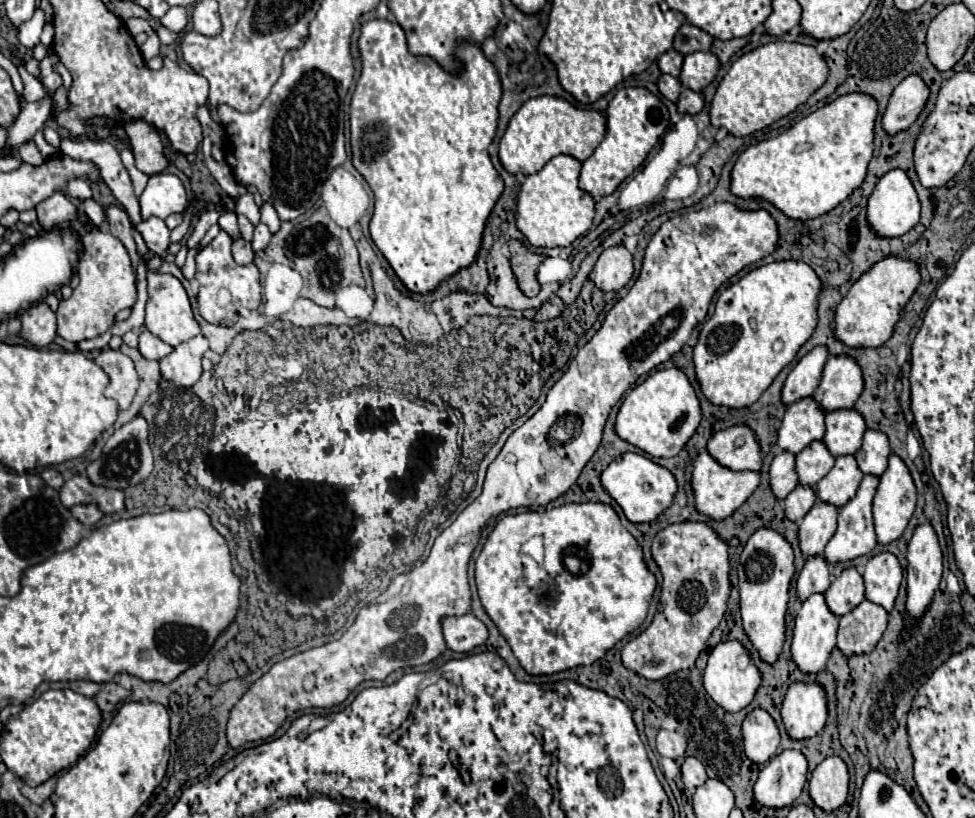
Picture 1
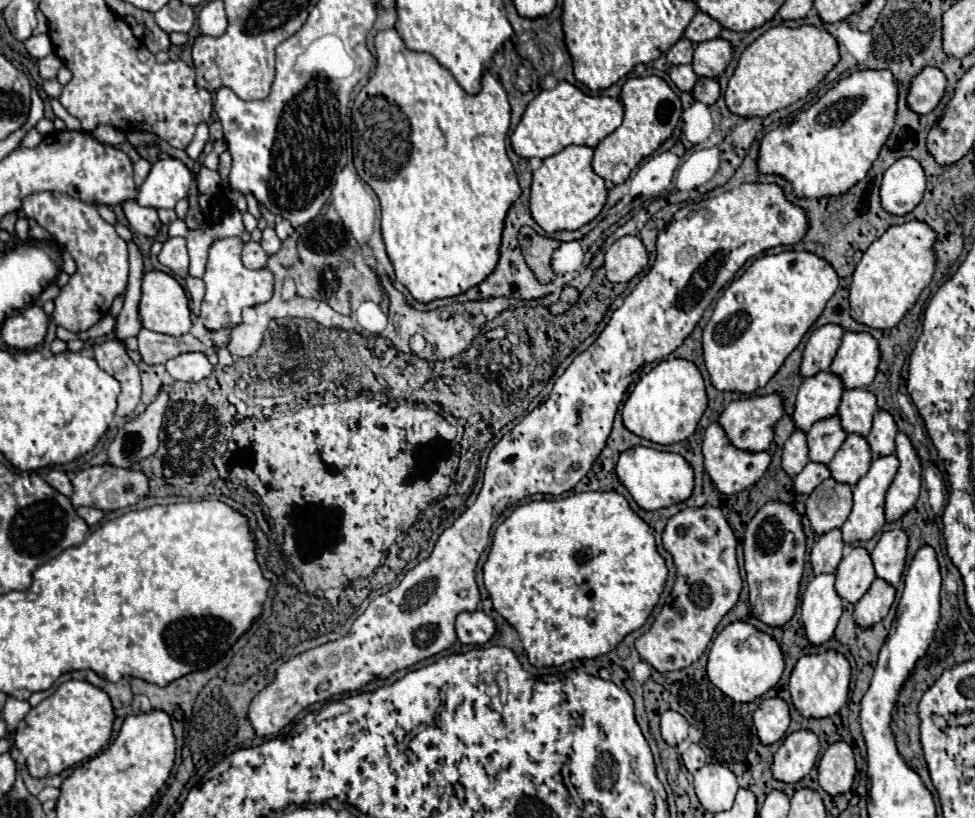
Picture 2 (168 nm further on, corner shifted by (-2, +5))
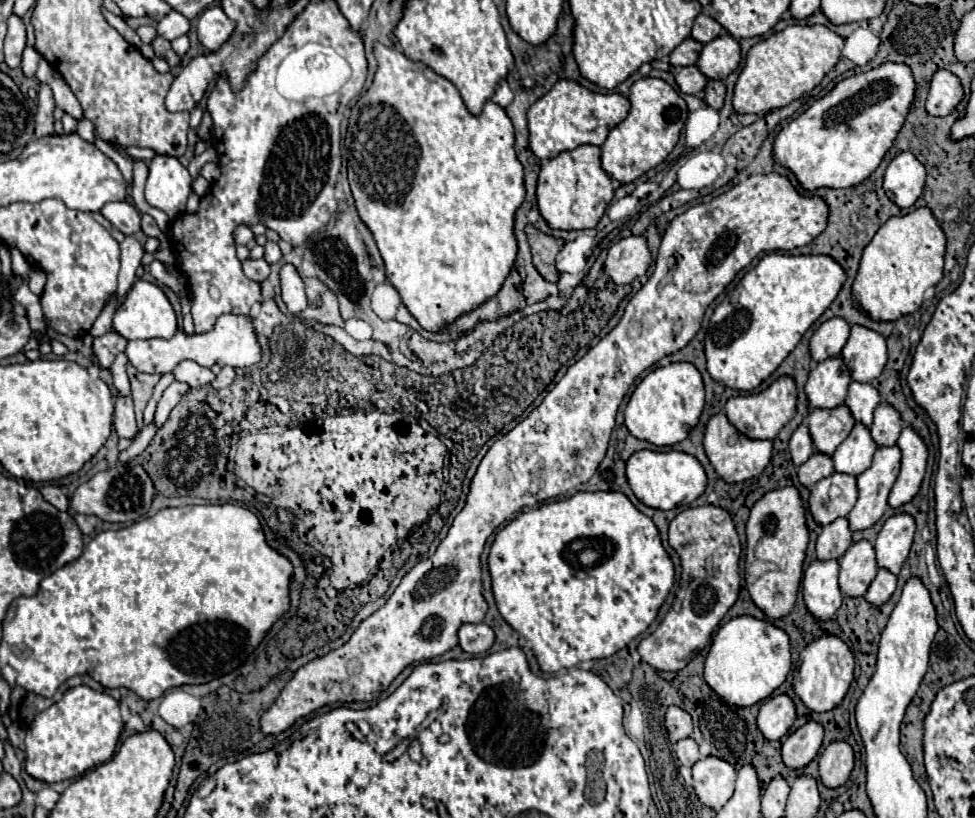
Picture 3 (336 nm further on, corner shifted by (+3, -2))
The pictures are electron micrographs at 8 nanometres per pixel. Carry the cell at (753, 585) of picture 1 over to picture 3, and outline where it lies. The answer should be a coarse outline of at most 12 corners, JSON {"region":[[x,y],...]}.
{"region":[[795,487],[763,495],[747,519],[749,583],[769,617],[791,613],[807,551]]}

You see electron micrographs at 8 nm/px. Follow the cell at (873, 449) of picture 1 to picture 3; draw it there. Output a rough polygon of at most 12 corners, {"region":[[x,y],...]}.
{"region":[[881,403],[871,437],[877,447],[895,445],[901,433],[899,413]]}

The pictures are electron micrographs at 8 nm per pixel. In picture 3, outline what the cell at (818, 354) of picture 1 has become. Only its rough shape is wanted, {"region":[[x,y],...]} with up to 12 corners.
{"region":[[833,317],[809,339],[811,359],[841,353],[849,337],[847,321]]}

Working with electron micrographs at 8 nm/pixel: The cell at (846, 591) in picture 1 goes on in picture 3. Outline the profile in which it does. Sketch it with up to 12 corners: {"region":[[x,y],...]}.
{"region":[[869,541],[839,559],[839,587],[863,597],[877,575]]}

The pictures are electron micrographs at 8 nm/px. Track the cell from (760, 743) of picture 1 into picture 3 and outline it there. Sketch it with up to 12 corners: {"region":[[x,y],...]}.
{"region":[[787,695],[767,699],[757,727],[767,741],[781,739],[795,721]]}

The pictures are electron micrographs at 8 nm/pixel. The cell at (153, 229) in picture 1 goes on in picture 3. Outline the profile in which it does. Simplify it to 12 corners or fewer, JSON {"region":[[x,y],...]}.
{"region":[[127,201],[101,213],[123,235],[141,231],[141,213]]}

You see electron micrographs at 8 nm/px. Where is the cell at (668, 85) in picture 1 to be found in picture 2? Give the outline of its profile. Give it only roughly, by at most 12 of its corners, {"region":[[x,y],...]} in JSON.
{"region":[[690,64],[672,66],[668,74],[680,90],[692,92],[698,76]]}

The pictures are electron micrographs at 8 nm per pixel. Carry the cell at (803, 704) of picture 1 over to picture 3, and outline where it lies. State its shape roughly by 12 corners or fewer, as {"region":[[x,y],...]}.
{"region":[[833,635],[809,643],[793,671],[813,713],[835,709],[853,681],[853,655]]}

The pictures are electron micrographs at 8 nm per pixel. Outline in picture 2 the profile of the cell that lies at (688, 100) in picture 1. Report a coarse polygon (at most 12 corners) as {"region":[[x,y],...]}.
{"region":[[700,78],[692,90],[694,98],[714,104],[720,98],[716,78]]}

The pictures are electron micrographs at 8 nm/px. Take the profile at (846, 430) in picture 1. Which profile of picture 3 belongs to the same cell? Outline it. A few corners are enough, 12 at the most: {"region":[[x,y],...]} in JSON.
{"region":[[869,383],[849,385],[845,405],[853,419],[865,427],[881,403]]}

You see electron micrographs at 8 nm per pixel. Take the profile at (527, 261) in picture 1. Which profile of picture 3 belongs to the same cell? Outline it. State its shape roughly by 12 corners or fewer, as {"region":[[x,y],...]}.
{"region":[[527,225],[535,269],[545,281],[557,283],[555,255],[563,241]]}

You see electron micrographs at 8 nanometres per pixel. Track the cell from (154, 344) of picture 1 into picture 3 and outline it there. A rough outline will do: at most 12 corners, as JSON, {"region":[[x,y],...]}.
{"region":[[221,315],[207,333],[129,341],[141,373],[203,367],[249,367],[261,359],[251,321]]}

